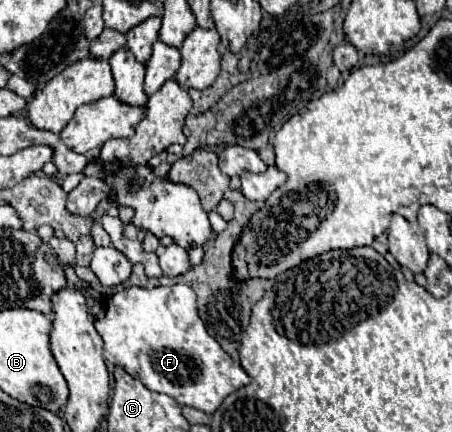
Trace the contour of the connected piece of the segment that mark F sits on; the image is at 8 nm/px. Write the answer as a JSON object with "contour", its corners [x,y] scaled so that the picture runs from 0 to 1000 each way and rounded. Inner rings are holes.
{"contour":[[[412,657],[345,662],[345,667],[274,667],[226,699],[212,727],[212,764],[230,787],[230,833],[274,852],[288,870],[305,875],[327,903],[381,917],[398,940],[425,940],[456,958],[482,949],[491,926],[553,884],[549,866],[513,838],[487,796],[456,769],[438,731],[434,681]]]}

